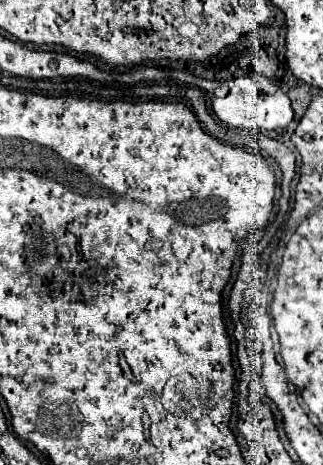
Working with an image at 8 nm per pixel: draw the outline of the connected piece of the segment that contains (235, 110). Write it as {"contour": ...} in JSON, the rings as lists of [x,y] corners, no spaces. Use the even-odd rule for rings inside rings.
{"contour":[[[249,72],[247,76],[241,78],[231,78],[227,80],[229,84],[229,94],[223,98],[211,96],[211,106],[215,116],[229,128],[251,128],[257,132],[265,130],[279,130],[285,128],[293,120],[293,110],[291,110],[291,100],[287,94],[269,78],[261,76],[259,72]]]}

